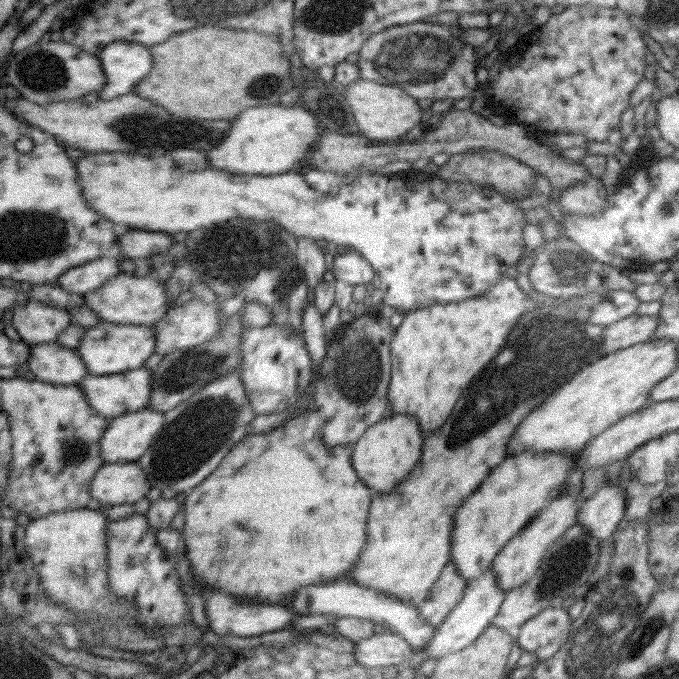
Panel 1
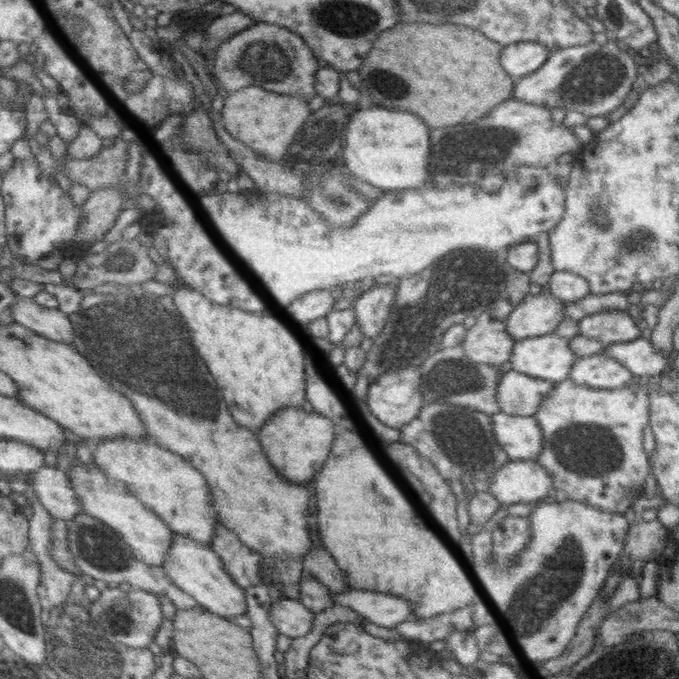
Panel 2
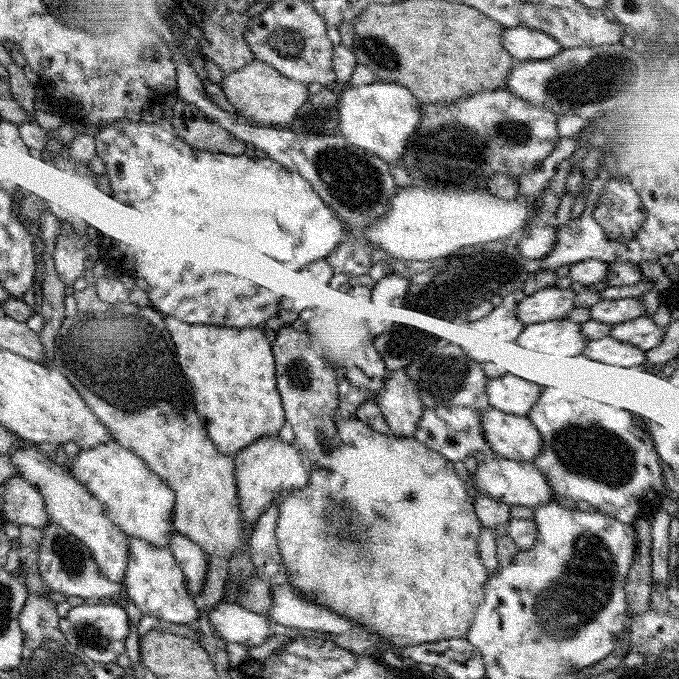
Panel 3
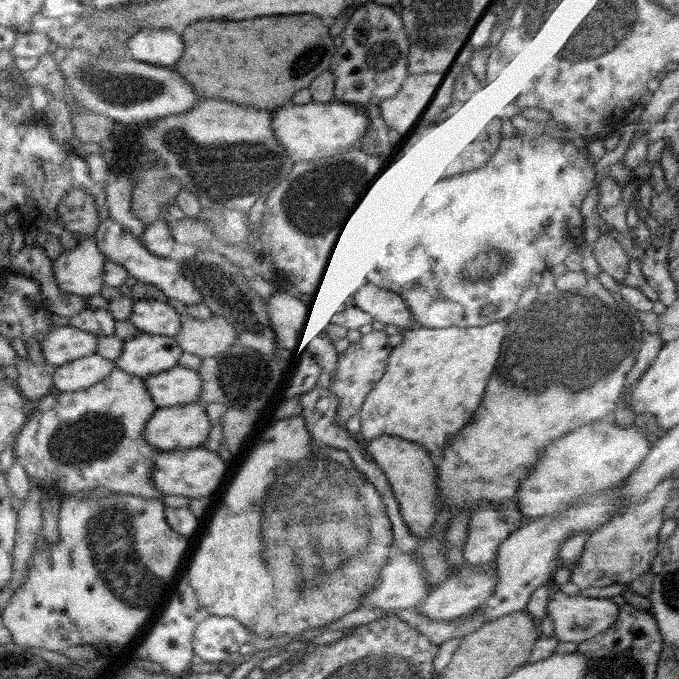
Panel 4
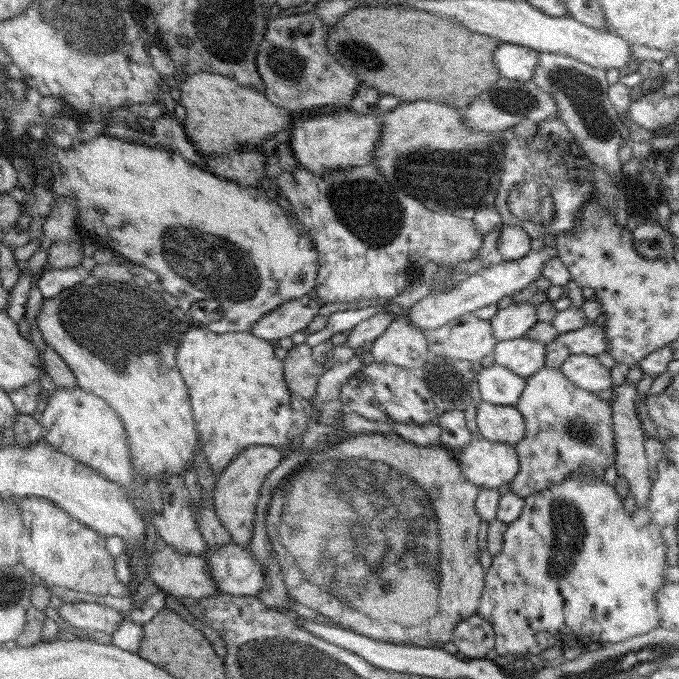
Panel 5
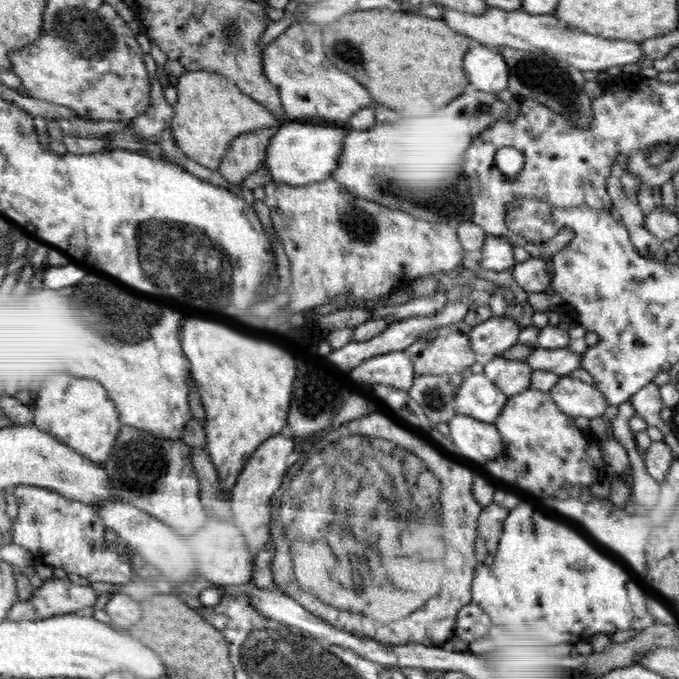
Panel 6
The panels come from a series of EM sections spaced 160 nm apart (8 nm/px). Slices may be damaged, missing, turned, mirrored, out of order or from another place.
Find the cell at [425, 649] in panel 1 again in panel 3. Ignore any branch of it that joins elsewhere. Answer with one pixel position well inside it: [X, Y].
[154, 579]

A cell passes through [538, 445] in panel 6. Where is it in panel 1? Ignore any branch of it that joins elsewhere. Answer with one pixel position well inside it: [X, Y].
[54, 437]

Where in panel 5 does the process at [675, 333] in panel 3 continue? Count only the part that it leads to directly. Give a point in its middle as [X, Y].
[630, 440]

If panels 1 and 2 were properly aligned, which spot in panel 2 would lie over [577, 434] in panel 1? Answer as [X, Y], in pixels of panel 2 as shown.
[110, 438]

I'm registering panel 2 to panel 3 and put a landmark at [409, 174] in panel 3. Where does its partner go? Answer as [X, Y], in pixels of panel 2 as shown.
[398, 193]

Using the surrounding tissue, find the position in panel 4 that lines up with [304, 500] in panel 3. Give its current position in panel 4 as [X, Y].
[346, 484]

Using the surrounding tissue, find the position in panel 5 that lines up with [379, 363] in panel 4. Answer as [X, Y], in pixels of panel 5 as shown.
[292, 373]

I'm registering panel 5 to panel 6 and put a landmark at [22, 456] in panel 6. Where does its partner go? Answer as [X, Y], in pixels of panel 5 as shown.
[24, 464]

